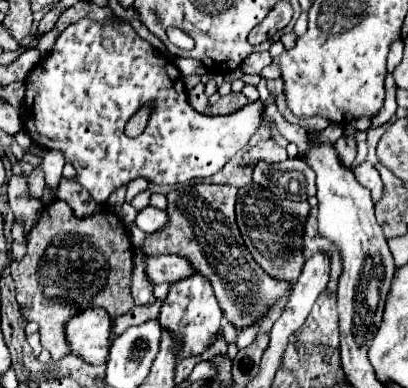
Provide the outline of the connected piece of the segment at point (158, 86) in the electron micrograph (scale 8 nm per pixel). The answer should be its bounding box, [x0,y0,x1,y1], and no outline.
[24,16,264,204]

